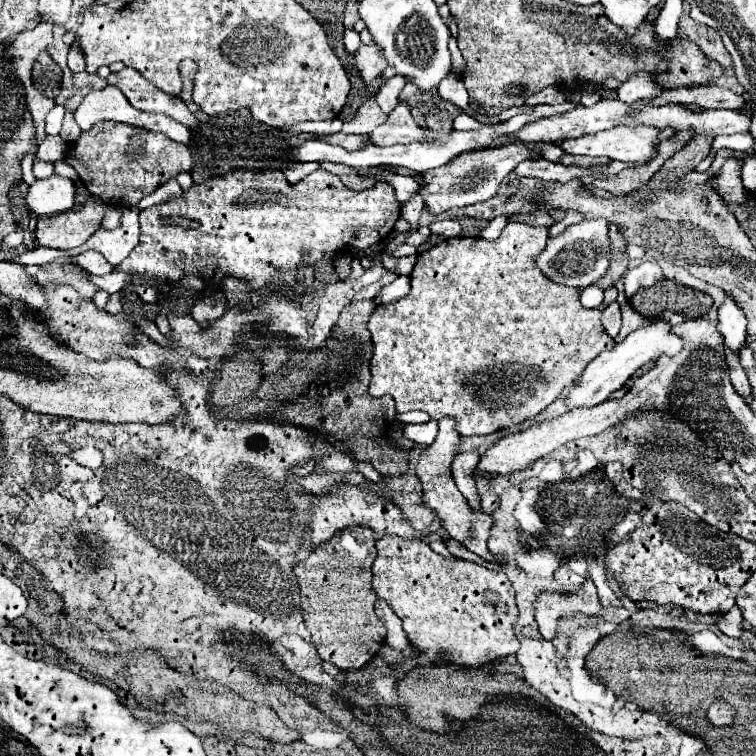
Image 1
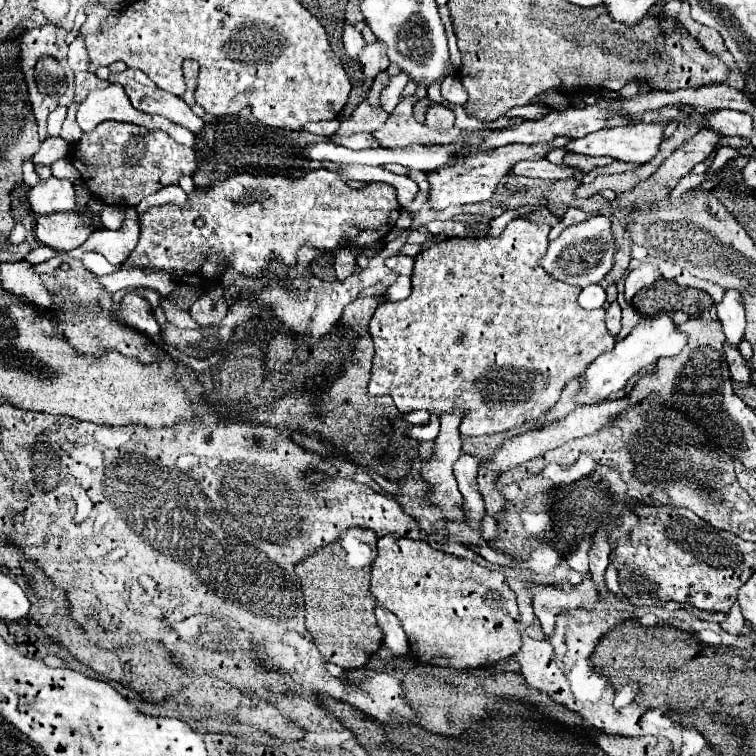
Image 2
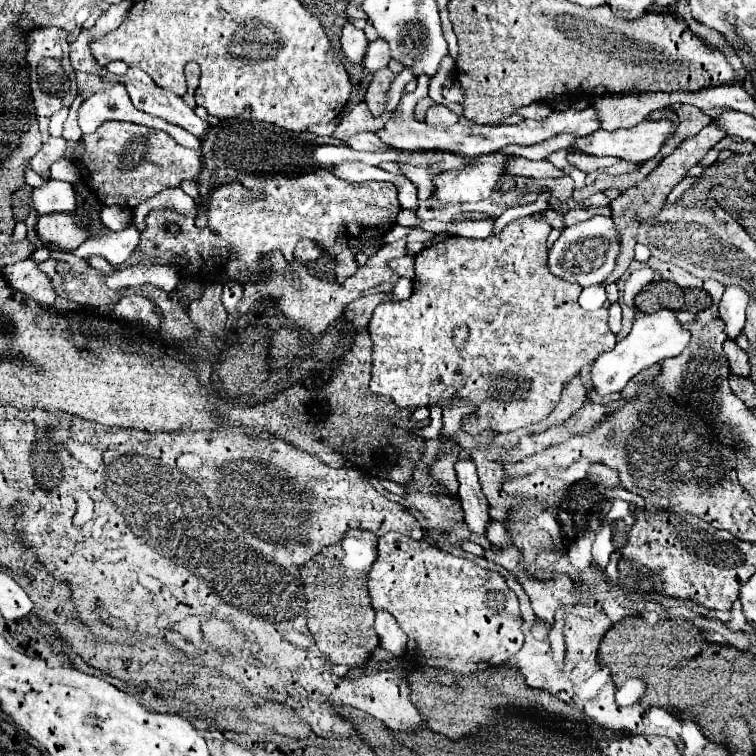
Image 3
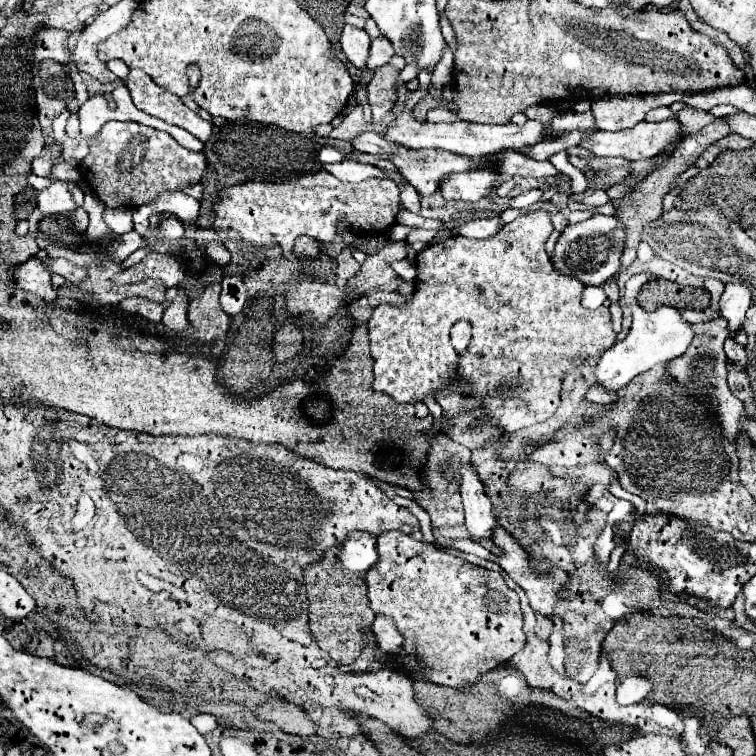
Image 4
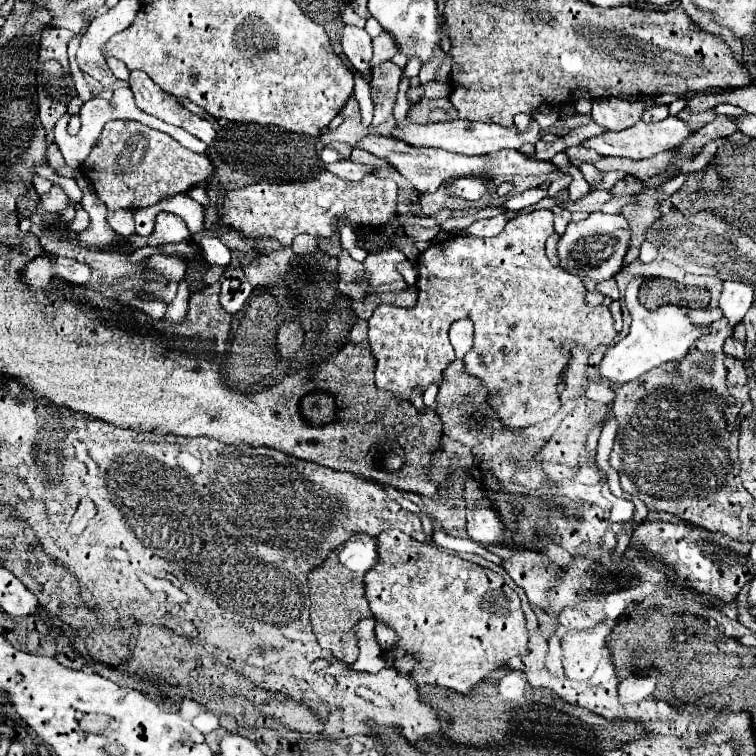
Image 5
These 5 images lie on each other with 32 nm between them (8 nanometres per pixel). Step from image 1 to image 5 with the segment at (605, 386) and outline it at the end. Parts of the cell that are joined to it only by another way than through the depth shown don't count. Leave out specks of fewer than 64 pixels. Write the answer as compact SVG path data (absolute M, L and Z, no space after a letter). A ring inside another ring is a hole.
M666 304L658 310L644 310L644 308L628 308L632 314L632 326L630 332L624 340L608 348L602 364L600 364L600 374L612 384L624 384L630 382L644 372L670 362L670 360L682 360L688 350L692 348L692 342L696 342L700 336L708 334L706 326L696 326L688 318L688 308L676 306L676 304Z

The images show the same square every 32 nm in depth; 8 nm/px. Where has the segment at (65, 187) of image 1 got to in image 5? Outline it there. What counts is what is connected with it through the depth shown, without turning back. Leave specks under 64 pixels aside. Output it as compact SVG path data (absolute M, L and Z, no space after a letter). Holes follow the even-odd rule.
M52 186L42 196L42 204L44 204L44 210L48 210L48 212L60 212L68 206L68 196L64 194L64 190L60 186Z

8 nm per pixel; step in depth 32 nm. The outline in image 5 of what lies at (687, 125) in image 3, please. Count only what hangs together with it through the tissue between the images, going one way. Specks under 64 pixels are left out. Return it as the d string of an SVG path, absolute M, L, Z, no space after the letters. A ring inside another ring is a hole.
M682 110L682 112L680 112L680 118L682 118L684 122L688 122L688 124L692 126L692 130L700 130L702 126L710 124L710 122L716 118L716 112L714 112L714 110L706 110L706 112L692 114L692 112L686 112L686 110Z

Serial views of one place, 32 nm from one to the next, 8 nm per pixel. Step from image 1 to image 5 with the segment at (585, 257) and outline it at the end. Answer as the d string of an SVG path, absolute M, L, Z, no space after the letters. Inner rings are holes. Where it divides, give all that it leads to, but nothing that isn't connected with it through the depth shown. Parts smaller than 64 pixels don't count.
M594 212L586 220L570 222L564 236L558 240L558 256L566 272L576 276L590 276L594 282L614 276L624 262L630 248L630 224L622 214Z

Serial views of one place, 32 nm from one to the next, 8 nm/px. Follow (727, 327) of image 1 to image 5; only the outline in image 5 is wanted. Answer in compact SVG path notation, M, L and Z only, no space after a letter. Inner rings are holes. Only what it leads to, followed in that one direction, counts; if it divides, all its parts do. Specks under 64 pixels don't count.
M726 280L720 296L720 308L724 316L728 318L730 326L736 326L754 301L754 291L748 284L736 282L736 280Z

